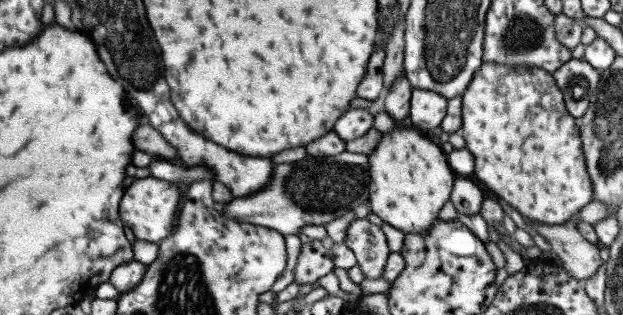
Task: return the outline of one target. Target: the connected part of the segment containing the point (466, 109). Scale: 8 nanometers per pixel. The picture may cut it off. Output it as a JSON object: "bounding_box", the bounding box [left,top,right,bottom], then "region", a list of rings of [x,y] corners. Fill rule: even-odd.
{"bounding_box":[459,63,594,226],"region":[[[484,63],[483,67],[480,67],[480,70],[473,76],[467,90],[461,96],[461,101],[462,127],[459,133],[465,139],[465,148],[473,155],[475,161],[474,174],[497,197],[505,200],[527,219],[555,226],[566,224],[566,221],[573,218],[575,214],[578,214],[582,207],[591,203],[591,200],[594,199],[593,184],[585,167],[585,155],[583,155],[583,149],[581,149],[579,127],[577,127],[577,123],[575,123],[572,115],[567,113],[563,92],[557,87],[551,73],[539,67],[529,67],[528,65],[509,67],[508,65],[499,65],[498,63]]]}

